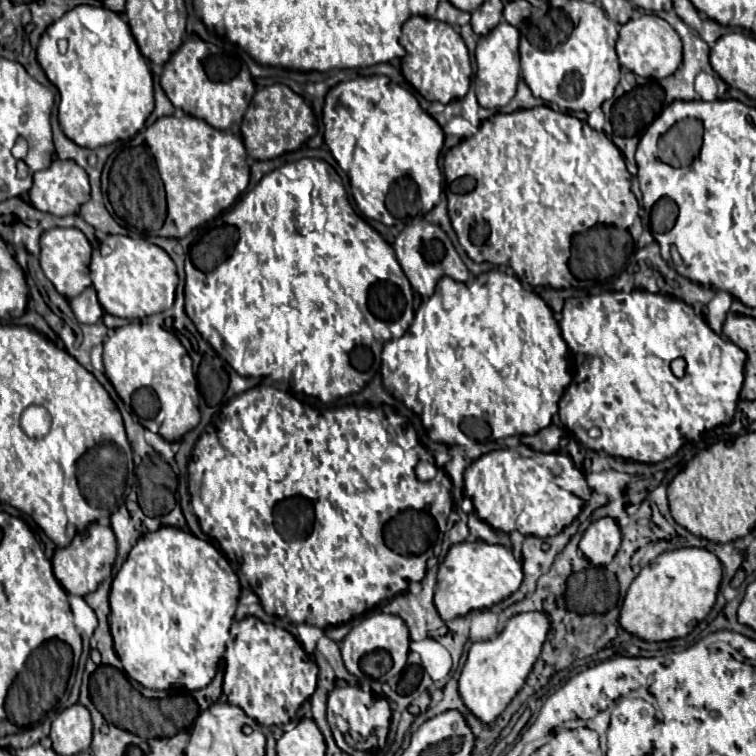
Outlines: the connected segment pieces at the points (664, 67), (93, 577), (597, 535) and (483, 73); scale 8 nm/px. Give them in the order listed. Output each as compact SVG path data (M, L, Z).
M642 15L622 25L616 51L618 51L620 63L640 77L662 79L662 77L672 75L682 63L682 41L678 33L658 15Z
M92 523L82 535L76 535L68 547L56 549L52 557L52 569L60 585L72 593L72 595L88 595L92 593L106 577L112 575L116 559L116 535L110 527L104 527L100 523Z
M604 517L594 521L586 529L586 533L580 539L580 551L592 565L602 567L612 561L612 557L620 547L620 541L622 541L622 533L618 523L610 517Z
M502 19L490 35L480 37L476 47L476 79L474 89L478 103L486 109L504 107L516 95L516 85L520 79L520 55L518 55L518 29Z

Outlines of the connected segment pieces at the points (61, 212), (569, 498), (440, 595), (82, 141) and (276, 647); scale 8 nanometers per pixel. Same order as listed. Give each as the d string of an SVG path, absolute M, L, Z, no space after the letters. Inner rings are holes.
M54 159L52 165L48 169L42 169L38 173L34 173L34 185L28 191L28 199L30 203L46 213L52 213L56 217L66 217L72 215L80 209L80 205L84 205L90 199L90 183L88 183L88 175L86 171L76 165L74 161L62 161L62 159Z
M526 445L482 455L466 469L464 477L464 491L470 498L463 497L459 510L466 513L464 507L470 507L471 513L476 509L478 517L494 531L520 531L522 535L536 535L540 539L558 535L578 517L584 501L592 496L583 470L568 455L540 453Z
M482 541L458 543L458 545L450 547L444 563L440 565L438 585L434 589L434 605L444 621L452 621L454 617L466 615L472 609L488 609L488 607L500 603L502 599L510 597L520 587L520 583L522 583L522 562L512 555L510 549L506 549L502 545L488 545Z
M80 5L68 11L64 17L52 23L40 37L38 63L60 93L60 105L58 105L60 127L66 133L66 137L80 147L96 149L96 147L114 143L116 139L132 137L136 131L144 127L146 117L154 109L154 91L152 91L152 75L150 75L148 61L142 57L130 33L128 23L122 21L122 17L114 11L108 11L102 7L88 7L88 5ZM62 37L66 37L70 43L66 55L62 55L56 45L58 39Z
M250 617L250 649L246 649L246 619L230 625L230 643L224 651L224 695L230 703L238 705L246 715L256 719L260 725L282 725L288 723L298 707L314 693L316 689L318 667L310 655L300 647L300 643L284 629L262 623L256 617Z

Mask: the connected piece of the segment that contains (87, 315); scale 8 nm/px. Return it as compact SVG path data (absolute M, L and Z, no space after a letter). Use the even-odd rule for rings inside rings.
M88 287L78 297L70 299L70 307L80 323L98 323L104 315L104 309L98 303L94 287Z

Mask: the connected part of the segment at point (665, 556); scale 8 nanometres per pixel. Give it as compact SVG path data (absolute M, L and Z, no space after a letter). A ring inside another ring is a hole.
M684 547L658 555L644 567L626 591L620 625L644 641L670 641L686 637L712 609L722 579L722 563L706 549Z

